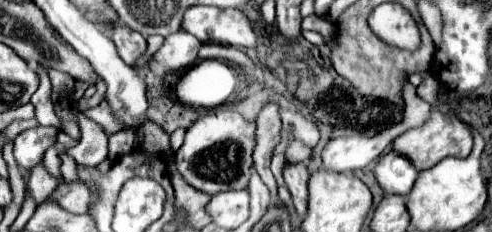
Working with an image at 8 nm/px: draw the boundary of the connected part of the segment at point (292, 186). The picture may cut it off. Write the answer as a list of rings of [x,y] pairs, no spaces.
[[[303,162],[285,164],[283,178],[285,178],[285,184],[291,192],[291,200],[293,200],[297,214],[305,216],[305,212],[307,212],[307,182],[309,182],[307,166]]]

